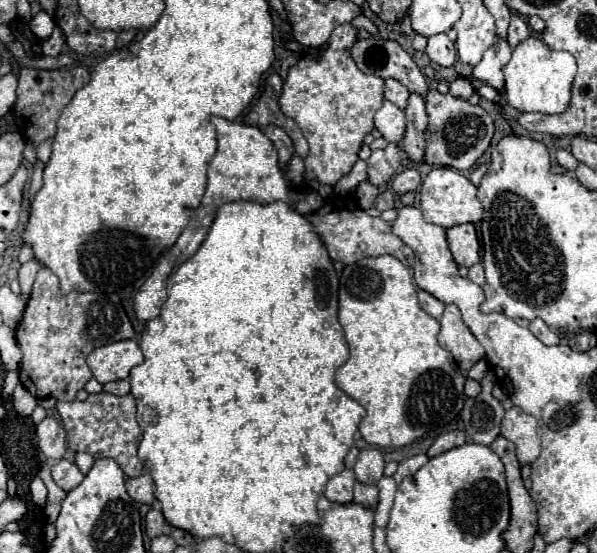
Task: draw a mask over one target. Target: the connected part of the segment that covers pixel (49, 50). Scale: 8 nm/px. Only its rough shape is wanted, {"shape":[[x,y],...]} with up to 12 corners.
{"shape":[[56,25],[48,41],[40,43],[44,55],[56,57],[62,51],[64,35]]}

